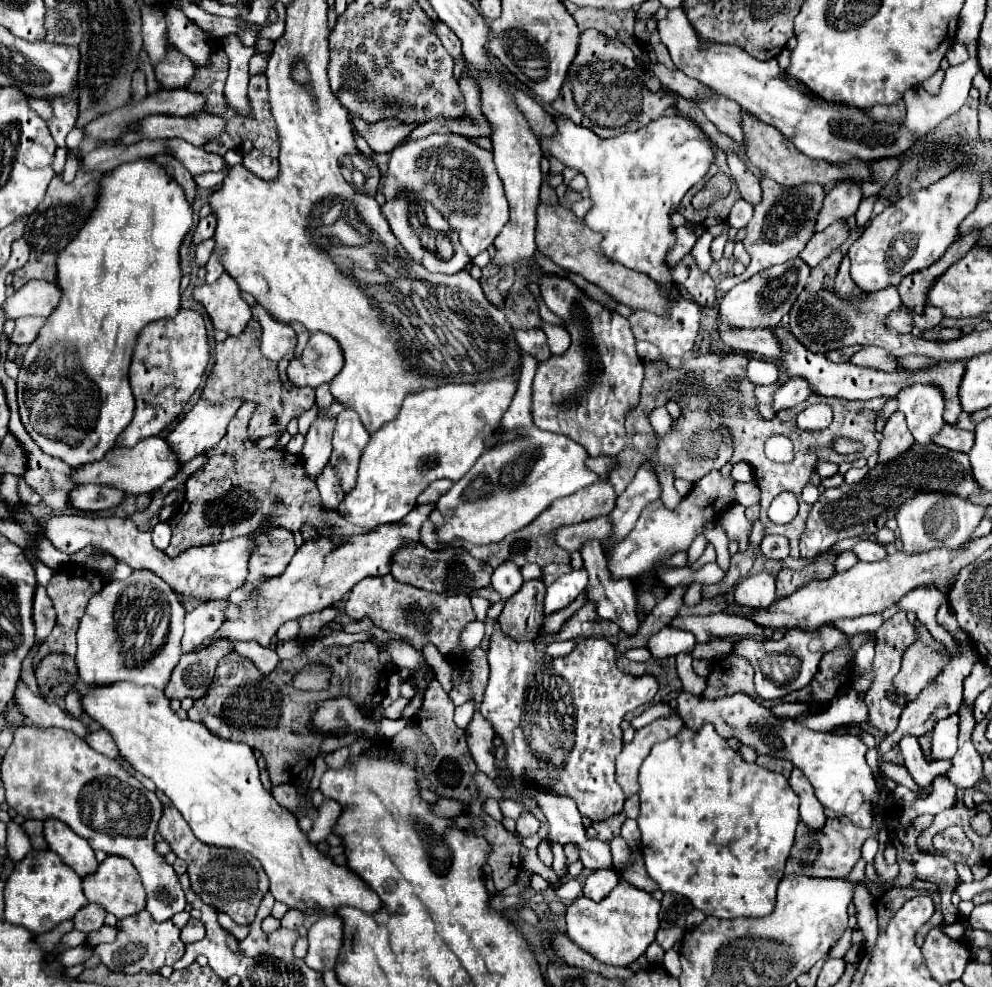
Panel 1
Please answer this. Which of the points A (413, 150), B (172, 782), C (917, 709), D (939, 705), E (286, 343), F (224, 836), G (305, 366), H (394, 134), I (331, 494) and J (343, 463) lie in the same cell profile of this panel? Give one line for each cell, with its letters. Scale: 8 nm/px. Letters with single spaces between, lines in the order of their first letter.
A
B F
C D
E
G
H
I
J

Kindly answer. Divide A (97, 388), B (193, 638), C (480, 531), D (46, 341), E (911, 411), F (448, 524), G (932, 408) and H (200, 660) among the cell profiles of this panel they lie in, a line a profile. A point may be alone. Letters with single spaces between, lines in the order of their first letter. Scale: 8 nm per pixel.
A D
B
C F
E G
H

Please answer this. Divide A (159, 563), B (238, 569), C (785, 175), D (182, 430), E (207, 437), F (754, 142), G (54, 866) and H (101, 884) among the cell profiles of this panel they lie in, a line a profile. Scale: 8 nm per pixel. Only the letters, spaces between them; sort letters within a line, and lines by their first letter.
A B
C F
D E
G
H

